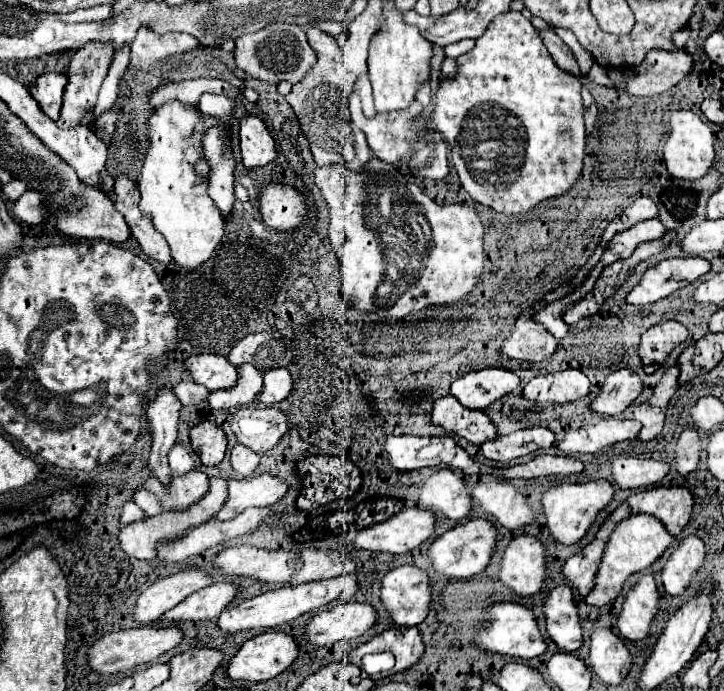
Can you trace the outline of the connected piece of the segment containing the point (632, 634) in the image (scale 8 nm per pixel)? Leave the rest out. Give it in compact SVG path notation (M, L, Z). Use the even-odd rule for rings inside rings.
M642 574L640 580L628 590L622 610L616 620L616 628L620 636L628 640L642 640L650 622L658 610L658 590L652 574Z

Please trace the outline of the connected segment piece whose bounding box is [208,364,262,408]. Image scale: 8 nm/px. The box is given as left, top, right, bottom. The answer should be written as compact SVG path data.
M242 364L238 368L238 380L232 388L214 390L208 394L212 408L240 408L250 404L262 388L262 374L252 364Z

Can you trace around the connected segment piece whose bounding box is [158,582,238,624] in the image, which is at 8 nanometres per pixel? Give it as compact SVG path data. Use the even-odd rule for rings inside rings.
M218 582L202 590L196 590L178 606L174 606L174 610L168 610L158 620L158 624L178 624L186 620L214 620L232 602L236 592L238 586L228 582Z

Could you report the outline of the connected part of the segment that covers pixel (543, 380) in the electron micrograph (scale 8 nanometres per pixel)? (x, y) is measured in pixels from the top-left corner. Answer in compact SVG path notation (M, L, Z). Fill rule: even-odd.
M562 370L532 378L522 396L534 402L572 402L586 396L590 380L580 370Z

